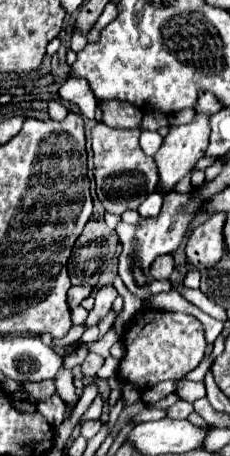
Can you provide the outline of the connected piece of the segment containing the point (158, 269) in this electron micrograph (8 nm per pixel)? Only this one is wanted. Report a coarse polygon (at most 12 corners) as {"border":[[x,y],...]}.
{"border":[[172,254],[158,256],[150,266],[156,280],[168,280],[174,270]]}

